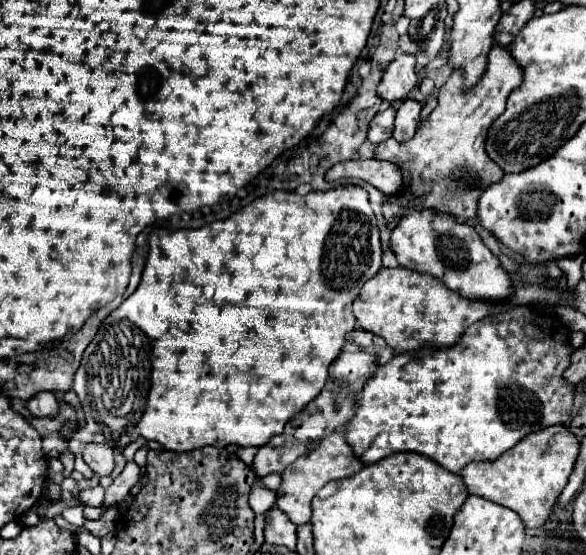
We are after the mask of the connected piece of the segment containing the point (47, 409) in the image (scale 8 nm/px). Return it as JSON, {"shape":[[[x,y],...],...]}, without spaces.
{"shape":[[[42,392],[42,396],[26,400],[26,408],[32,416],[54,416],[58,412],[58,404],[52,392]]]}

